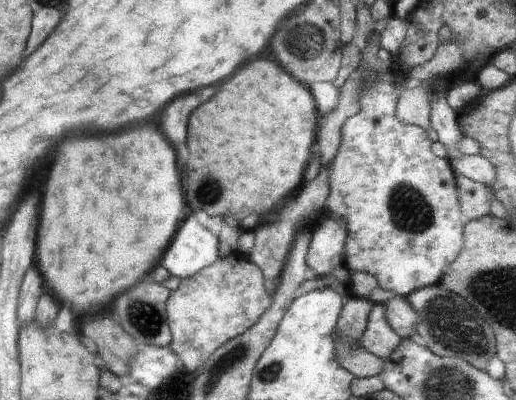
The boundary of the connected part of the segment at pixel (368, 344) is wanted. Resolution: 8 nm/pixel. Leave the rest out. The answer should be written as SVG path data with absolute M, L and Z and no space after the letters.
M374 303L369 313L366 329L362 334L362 346L366 351L380 359L390 357L402 343L396 332L386 321L386 307L383 303Z

